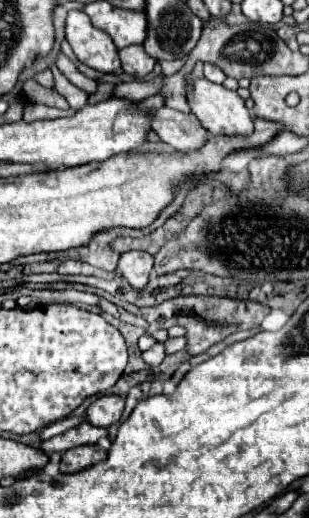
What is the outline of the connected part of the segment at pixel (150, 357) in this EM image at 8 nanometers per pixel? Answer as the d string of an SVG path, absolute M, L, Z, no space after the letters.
M156 343L154 347L150 347L148 351L142 353L142 359L144 359L146 365L150 365L150 367L160 365L162 359L164 359L164 345L162 345L162 343Z

